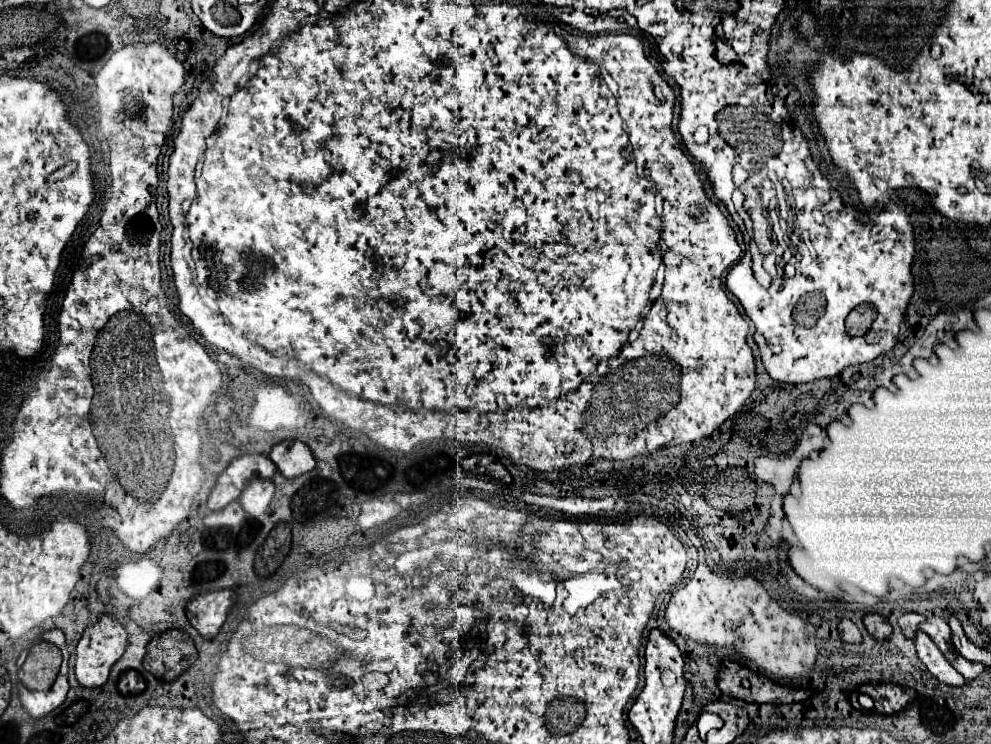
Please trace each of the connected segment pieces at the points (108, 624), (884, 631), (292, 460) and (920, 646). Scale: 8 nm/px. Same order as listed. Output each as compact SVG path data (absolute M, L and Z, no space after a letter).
M100 617L76 645L76 679L82 687L102 687L112 665L124 655L128 633L112 617Z
M866 615L864 625L874 639L888 639L892 635L892 625L882 615Z
M282 441L272 447L268 457L286 479L296 479L316 467L312 451L302 441Z
M916 631L916 651L920 661L926 665L926 669L940 681L952 687L962 687L964 677L946 661L946 657L940 653L940 649L934 645L934 641L924 633Z

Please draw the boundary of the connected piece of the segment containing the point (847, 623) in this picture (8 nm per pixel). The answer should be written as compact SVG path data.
M842 619L840 625L838 625L838 631L840 631L842 641L846 641L846 643L862 643L862 635L860 635L858 627L850 619Z

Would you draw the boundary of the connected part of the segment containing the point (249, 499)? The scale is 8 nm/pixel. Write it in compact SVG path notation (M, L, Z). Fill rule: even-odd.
M256 477L254 481L248 483L248 487L242 491L242 497L238 501L250 517L260 519L266 513L268 505L272 503L272 497L274 497L274 483L270 479Z

